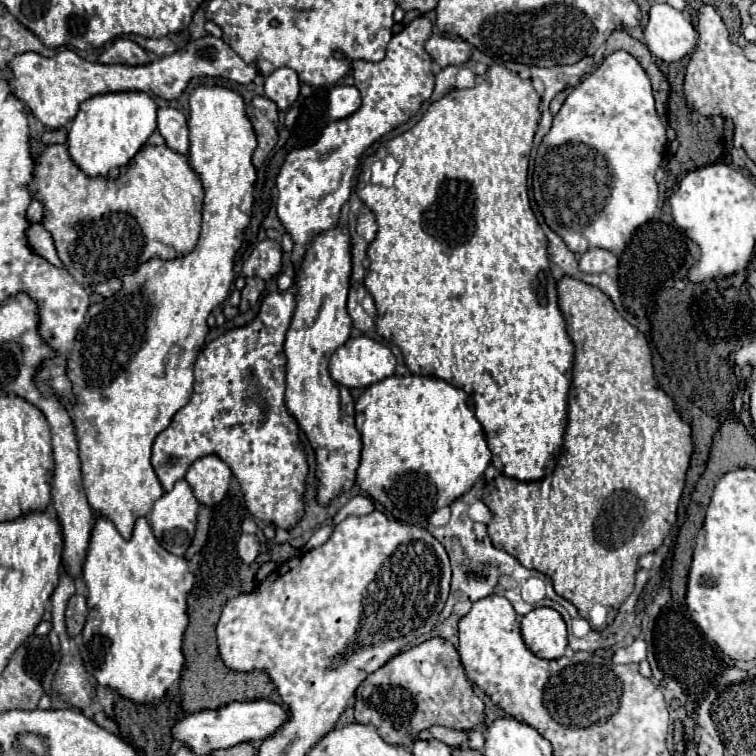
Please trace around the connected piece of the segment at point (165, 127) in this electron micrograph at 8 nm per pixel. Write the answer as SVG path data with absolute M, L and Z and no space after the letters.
M161 108L157 112L157 130L167 140L167 146L175 152L185 154L189 150L189 124L183 112L177 108Z

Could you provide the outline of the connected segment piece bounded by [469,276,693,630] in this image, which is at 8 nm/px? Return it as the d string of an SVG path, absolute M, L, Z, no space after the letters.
M563 276L559 282L557 282L557 290L559 290L559 308L561 308L561 312L563 312L563 316L565 316L565 320L567 320L567 332L569 332L569 336L571 336L571 340L573 340L573 344L575 344L575 364L573 364L573 380L571 380L571 390L569 390L569 424L567 424L567 432L565 432L563 446L561 448L561 454L558 458L557 468L553 470L553 474L547 478L549 480L549 486L547 486L547 480L545 480L545 488L543 488L543 482L541 482L541 488L539 488L539 480L533 480L533 482L519 482L519 480L515 480L515 478L509 478L509 476L505 476L505 474L499 474L495 480L491 480L491 482L487 482L487 486L483 488L483 502L489 506L485 506L481 500L477 500L477 502L473 502L471 506L469 506L469 518L471 520L475 520L477 524L485 524L487 526L487 530L489 530L489 538L491 538L491 542L493 542L493 546L495 548L499 548L499 550L505 550L507 554L511 554L511 556L515 556L525 568L531 568L531 570L537 570L537 572L543 572L543 574L547 574L551 580L553 580L553 588L555 588L555 592L559 594L559 596L563 596L565 600L569 600L577 610L579 610L579 614L583 616L583 618L587 618L587 612L589 612L589 619L587 619L591 625L597 629L602 630L607 625L611 624L615 619L615 614L617 614L617 610L619 610L619 606L623 604L623 600L633 592L633 584L637 586L637 582L643 578L645 580L645 584L643 584L643 588L648 582L651 572L640 569L637 572L637 568L639 568L639 558L643 556L643 554L649 554L649 552L655 552L661 544L663 544L663 540L665 540L665 536L669 534L669 530L671 530L671 526L673 526L673 522L675 522L675 518L677 518L677 504L679 504L679 498L681 498L681 492L683 492L683 486L685 486L685 474L687 474L687 468L689 468L689 462L691 462L691 452L693 452L693 442L691 442L691 428L689 428L689 424L685 424L681 418L679 418L679 414L675 412L675 404L673 404L673 400L671 400L671 396L667 396L659 386L657 386L657 380L655 380L655 376L653 376L653 364L651 364L651 350L649 350L649 342L647 342L647 338L635 328L635 326L631 326L617 310L615 310L615 306L613 306L613 302L611 302L611 298L605 294L605 292L601 292L597 286L591 286L591 284L585 284L585 282L581 282L581 280L577 280L577 278L569 278L569 276Z

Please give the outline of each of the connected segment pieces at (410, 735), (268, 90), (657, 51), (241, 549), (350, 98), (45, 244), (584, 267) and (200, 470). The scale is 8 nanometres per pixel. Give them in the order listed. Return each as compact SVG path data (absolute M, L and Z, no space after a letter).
M431 638L419 646L391 658L385 666L369 674L369 678L355 692L355 720L359 724L371 724L387 744L399 744L409 748L421 730L431 726L445 726L453 730L473 730L483 724L483 702L473 692L473 686L461 666L455 646L445 638Z
M279 68L271 72L265 80L265 94L279 106L279 110L285 112L299 96L297 72L289 68Z
M653 4L643 30L645 44L653 56L665 62L681 60L695 48L697 32L681 10L669 4Z
M241 534L237 542L237 552L245 564L251 564L259 554L259 538L255 534Z
M335 86L329 92L329 118L343 120L361 108L361 96L355 86Z
M29 224L29 230L27 230L27 240L29 240L29 246L35 254L43 256L45 260L49 260L53 266L61 268L61 260L55 252L55 246L53 246L53 240L51 240L51 234L41 226L41 224Z
M589 248L585 254L579 258L579 270L587 274L599 274L611 266L617 266L619 258L617 254L603 250L603 248Z
M209 454L209 456L195 460L189 466L185 480L189 482L195 498L201 504L215 506L227 494L229 480L231 480L231 468L219 456Z

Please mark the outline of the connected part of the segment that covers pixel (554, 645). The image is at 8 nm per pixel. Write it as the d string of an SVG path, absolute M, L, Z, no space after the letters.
M535 608L521 620L525 644L539 658L561 658L567 648L567 624L553 608Z

